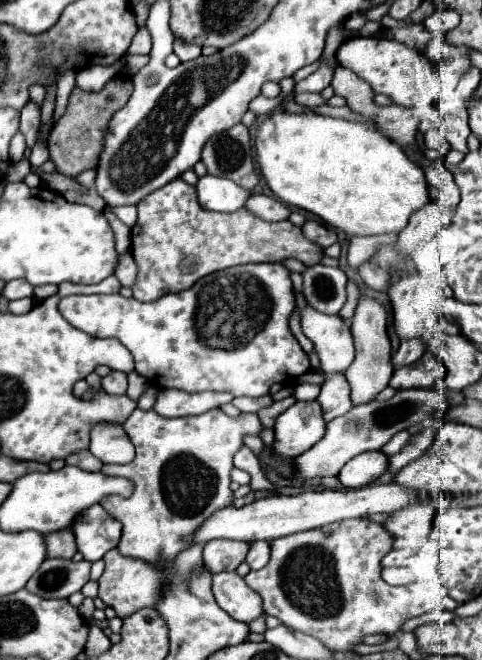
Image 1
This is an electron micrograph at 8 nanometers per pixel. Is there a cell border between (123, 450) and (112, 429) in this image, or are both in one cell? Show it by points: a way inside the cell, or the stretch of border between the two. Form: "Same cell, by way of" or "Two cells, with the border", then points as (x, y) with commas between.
Same cell, by way of (105, 446)

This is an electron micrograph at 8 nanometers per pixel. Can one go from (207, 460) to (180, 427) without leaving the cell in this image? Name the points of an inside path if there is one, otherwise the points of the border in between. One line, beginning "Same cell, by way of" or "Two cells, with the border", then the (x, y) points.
Same cell, by way of (189, 442)

